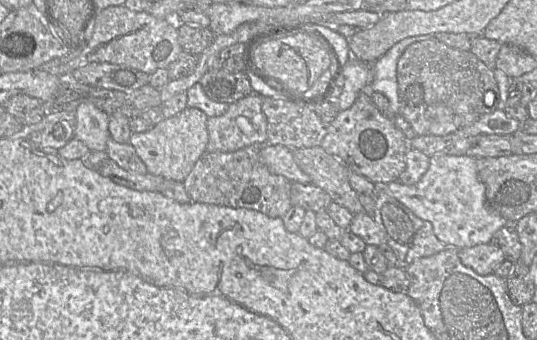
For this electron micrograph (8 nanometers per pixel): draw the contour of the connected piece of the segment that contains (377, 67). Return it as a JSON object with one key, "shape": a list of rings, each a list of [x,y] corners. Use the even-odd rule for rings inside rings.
{"shape":[[[433,34],[404,38],[372,64],[371,89],[373,92],[382,93],[388,99],[392,116],[400,113],[396,72],[398,60],[410,44],[429,39],[435,39]]]}

